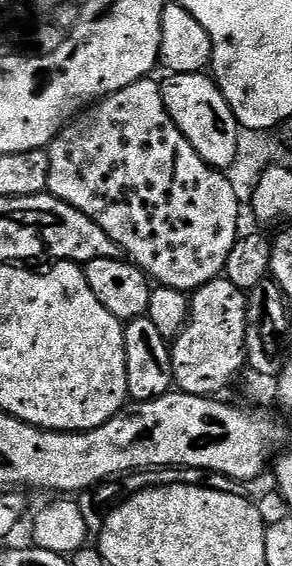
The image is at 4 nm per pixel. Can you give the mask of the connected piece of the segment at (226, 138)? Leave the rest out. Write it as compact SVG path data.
M209 73L170 74L167 79L167 82L161 83L161 88L164 96L164 108L168 108L168 116L172 116L176 128L180 128L180 132L186 137L188 144L192 144L194 151L209 166L213 166L215 170L227 171L233 164L233 160L236 159L237 134L240 129L228 100L224 100L220 88L214 83L213 77Z

